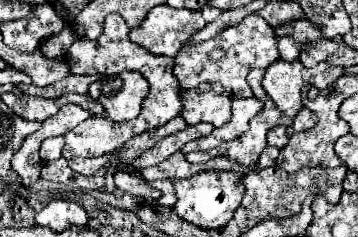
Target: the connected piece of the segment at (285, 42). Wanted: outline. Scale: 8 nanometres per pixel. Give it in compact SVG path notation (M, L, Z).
M291 35L285 37L277 37L277 47L279 47L279 55L283 61L295 61L299 59L301 51L307 47L309 43L299 43L297 39L293 39Z

